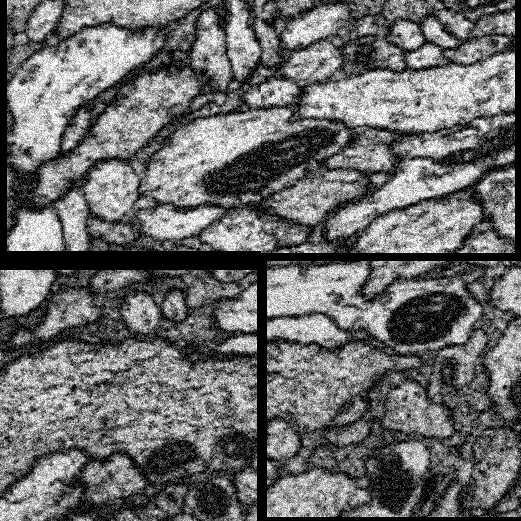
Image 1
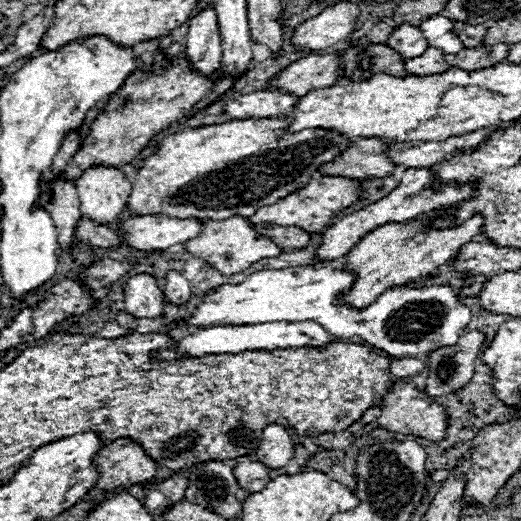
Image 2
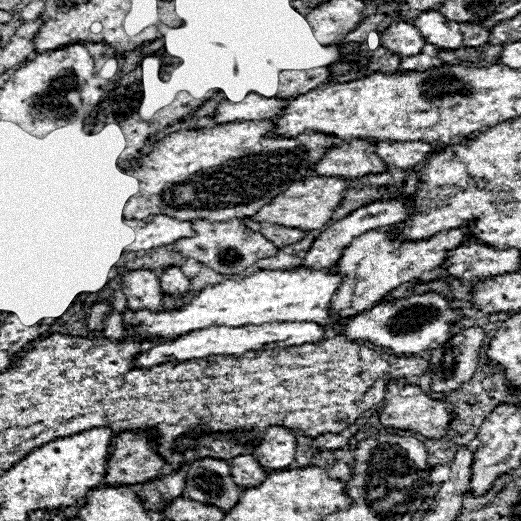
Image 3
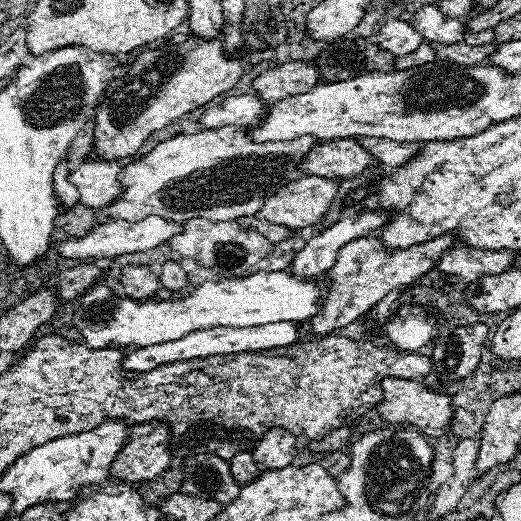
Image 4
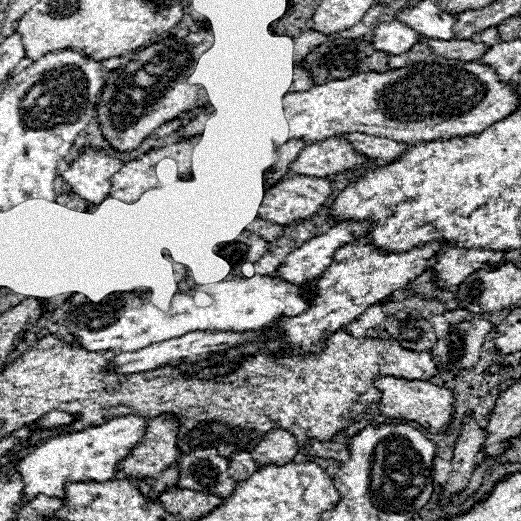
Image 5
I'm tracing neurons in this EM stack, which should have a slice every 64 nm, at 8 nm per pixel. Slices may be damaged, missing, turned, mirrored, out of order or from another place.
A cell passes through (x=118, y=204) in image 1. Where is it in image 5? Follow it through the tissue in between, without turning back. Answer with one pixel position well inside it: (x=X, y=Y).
(x=92, y=174)

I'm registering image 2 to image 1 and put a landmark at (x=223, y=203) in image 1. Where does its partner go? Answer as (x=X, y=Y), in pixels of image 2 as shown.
(x=216, y=213)

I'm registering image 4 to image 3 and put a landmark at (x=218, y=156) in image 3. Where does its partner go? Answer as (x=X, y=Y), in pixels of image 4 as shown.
(x=218, y=156)

